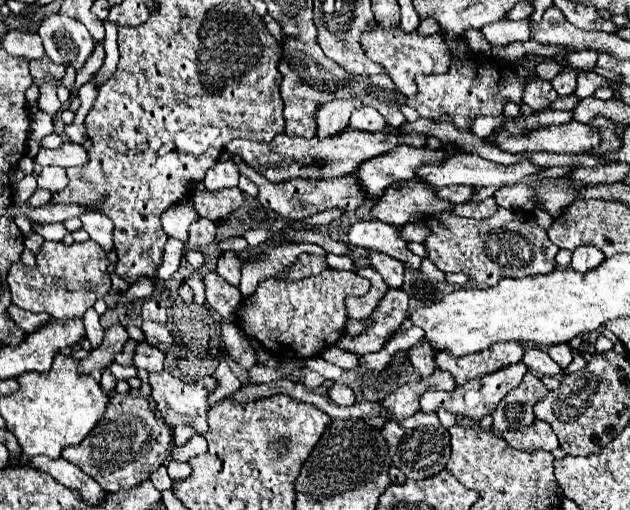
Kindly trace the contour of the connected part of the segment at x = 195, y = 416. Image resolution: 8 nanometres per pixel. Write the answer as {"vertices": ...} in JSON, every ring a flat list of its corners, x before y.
{"vertices":[[160,371,160,373,150,373,148,375,148,383,150,383,150,389,152,389,152,401,156,403,158,411,160,411,160,417,172,425,172,427,178,427,178,425,184,425,184,423,192,423,196,433,206,433,208,431,208,423,206,423,206,413,208,413,208,395,212,393,212,389,216,387,212,375,200,379,198,383,182,383,178,381,176,377,172,377,168,371]]}

